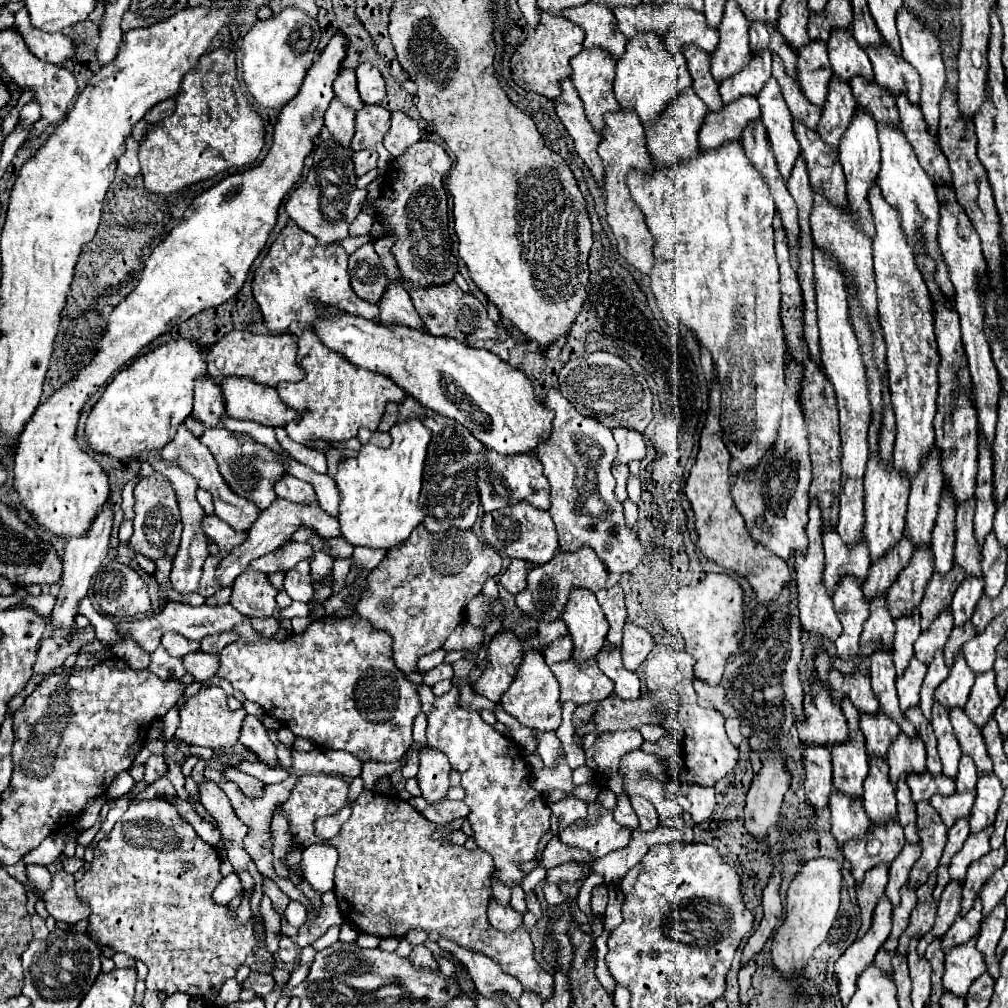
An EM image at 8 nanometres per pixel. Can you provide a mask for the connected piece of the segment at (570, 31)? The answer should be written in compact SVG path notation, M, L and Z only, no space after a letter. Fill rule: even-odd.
M540 11L540 13L542 13L540 23L526 35L524 43L516 49L516 57L524 67L522 87L526 91L540 93L548 99L556 99L560 95L560 77L570 77L572 73L570 59L582 51L584 31L576 23L564 17L556 17L546 11Z

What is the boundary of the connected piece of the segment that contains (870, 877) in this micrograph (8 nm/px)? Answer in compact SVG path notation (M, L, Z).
M886 863L874 865L864 875L864 881L860 885L856 885L856 899L858 899L860 911L862 911L862 927L860 927L858 937L862 937L868 931L876 901L884 895L884 889L888 883L888 869L890 869L890 865L886 865Z

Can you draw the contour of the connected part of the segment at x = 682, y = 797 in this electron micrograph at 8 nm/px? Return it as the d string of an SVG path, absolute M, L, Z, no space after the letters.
M670 781L666 785L666 791L678 799L684 811L688 811L694 817L694 823L702 823L710 817L716 799L712 787L700 787L700 785L684 785L678 781Z

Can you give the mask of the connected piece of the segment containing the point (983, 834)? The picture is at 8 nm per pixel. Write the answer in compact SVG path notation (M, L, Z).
M988 825L980 833L972 833L968 837L968 841L964 843L964 847L954 855L954 859L950 863L950 877L958 877L962 881L968 865L972 861L976 861L976 857L982 857L984 853L990 851L990 835L992 835L992 829L994 829L994 825Z

